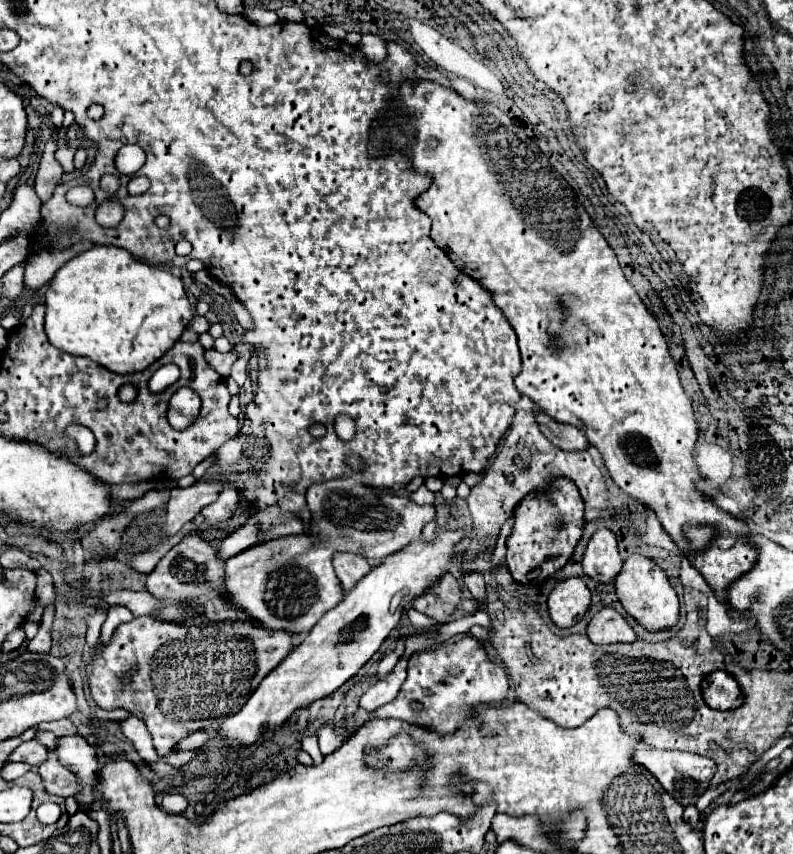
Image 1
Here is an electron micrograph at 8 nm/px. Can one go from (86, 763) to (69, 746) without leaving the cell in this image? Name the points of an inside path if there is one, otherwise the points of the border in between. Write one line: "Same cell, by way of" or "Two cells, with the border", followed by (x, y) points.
Same cell, by way of (77, 755)

